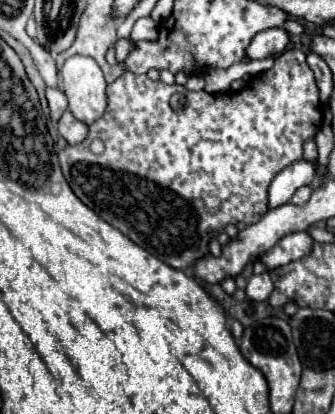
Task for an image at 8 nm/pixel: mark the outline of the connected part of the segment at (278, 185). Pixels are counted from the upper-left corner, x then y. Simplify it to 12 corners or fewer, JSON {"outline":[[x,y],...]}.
{"outline":[[299,160],[269,186],[269,208],[283,206],[311,184],[315,166]]}

